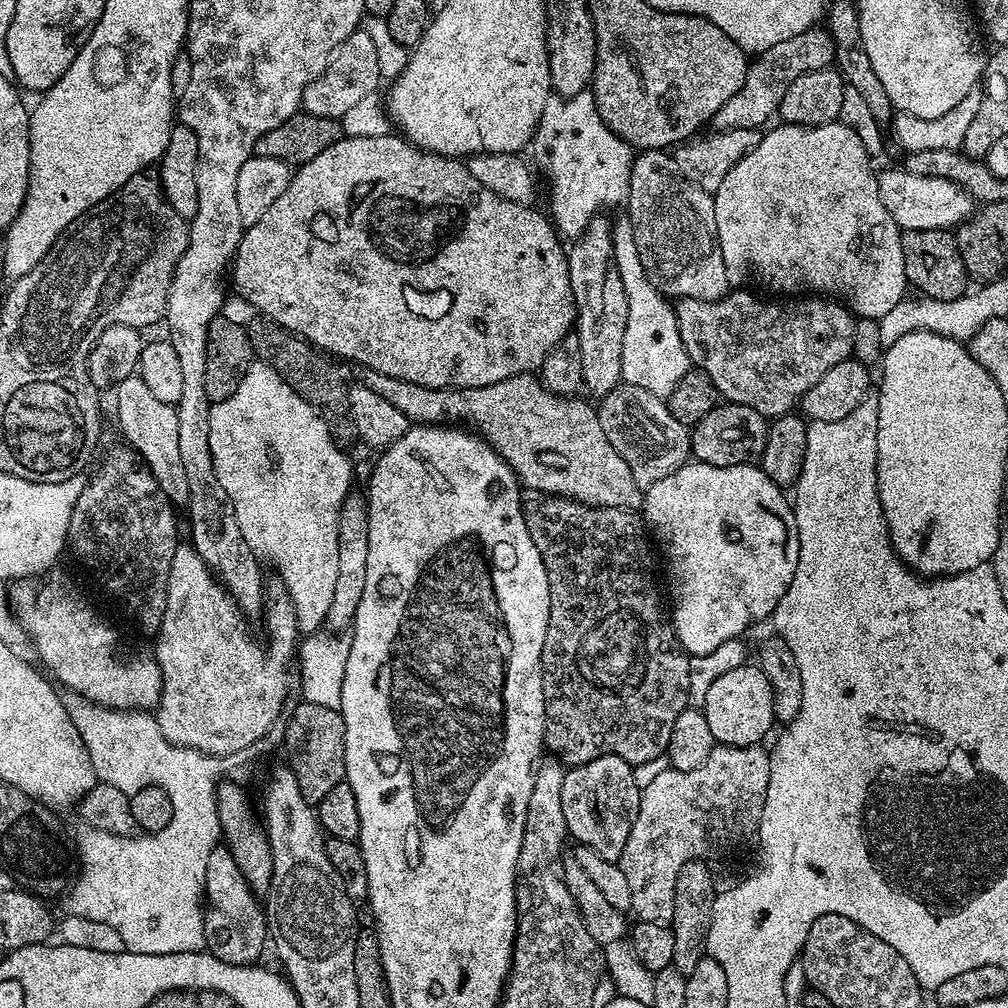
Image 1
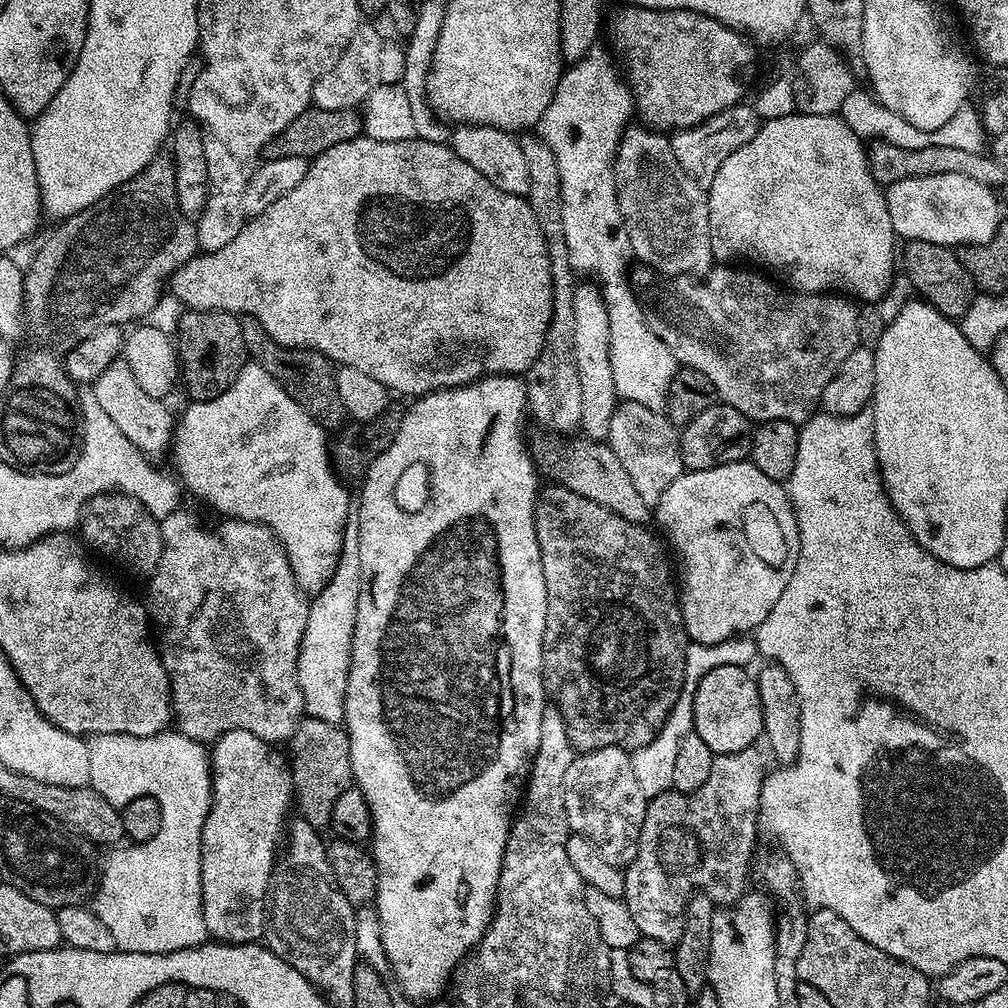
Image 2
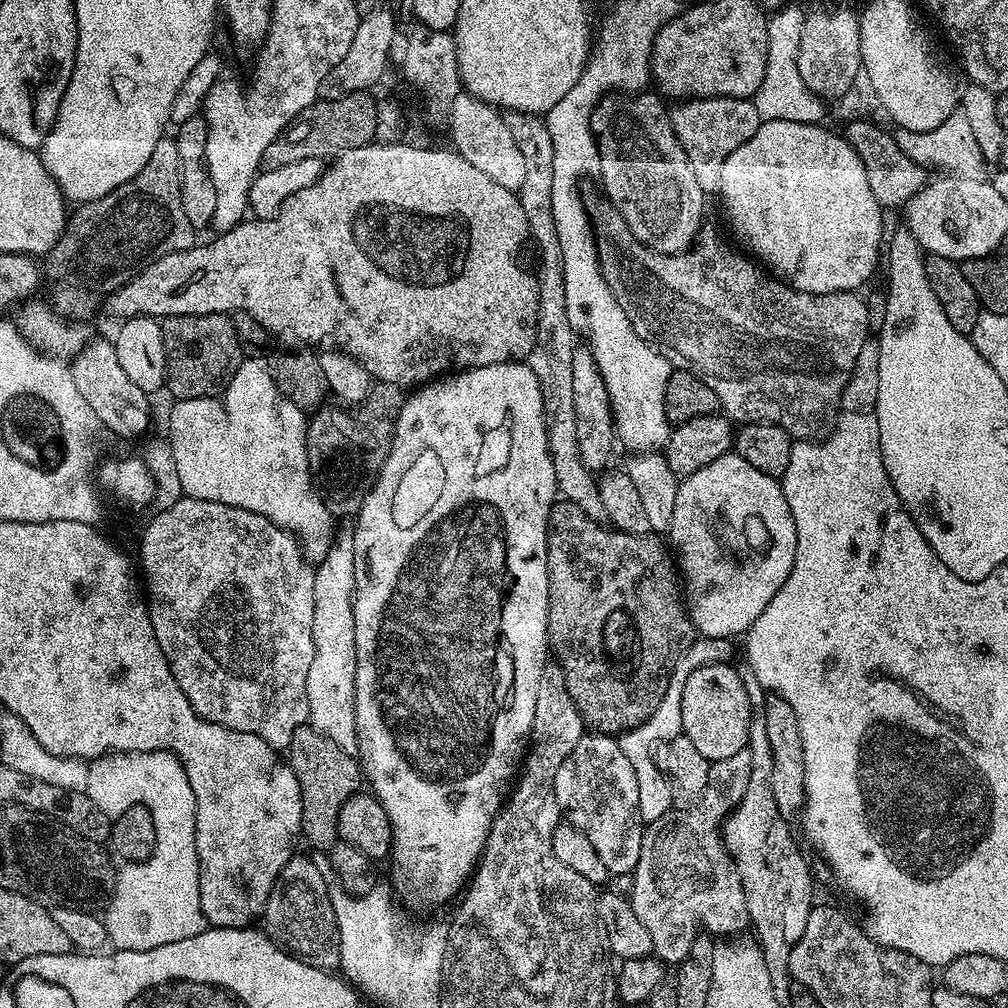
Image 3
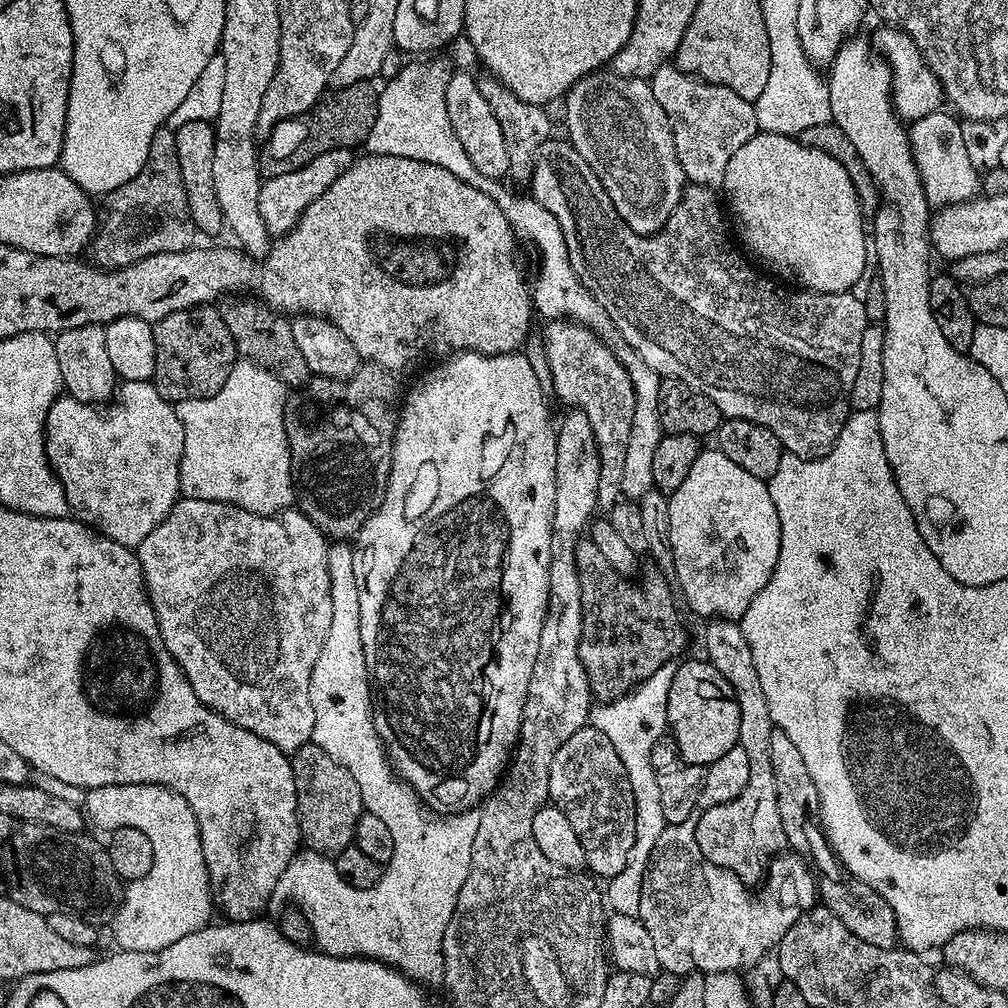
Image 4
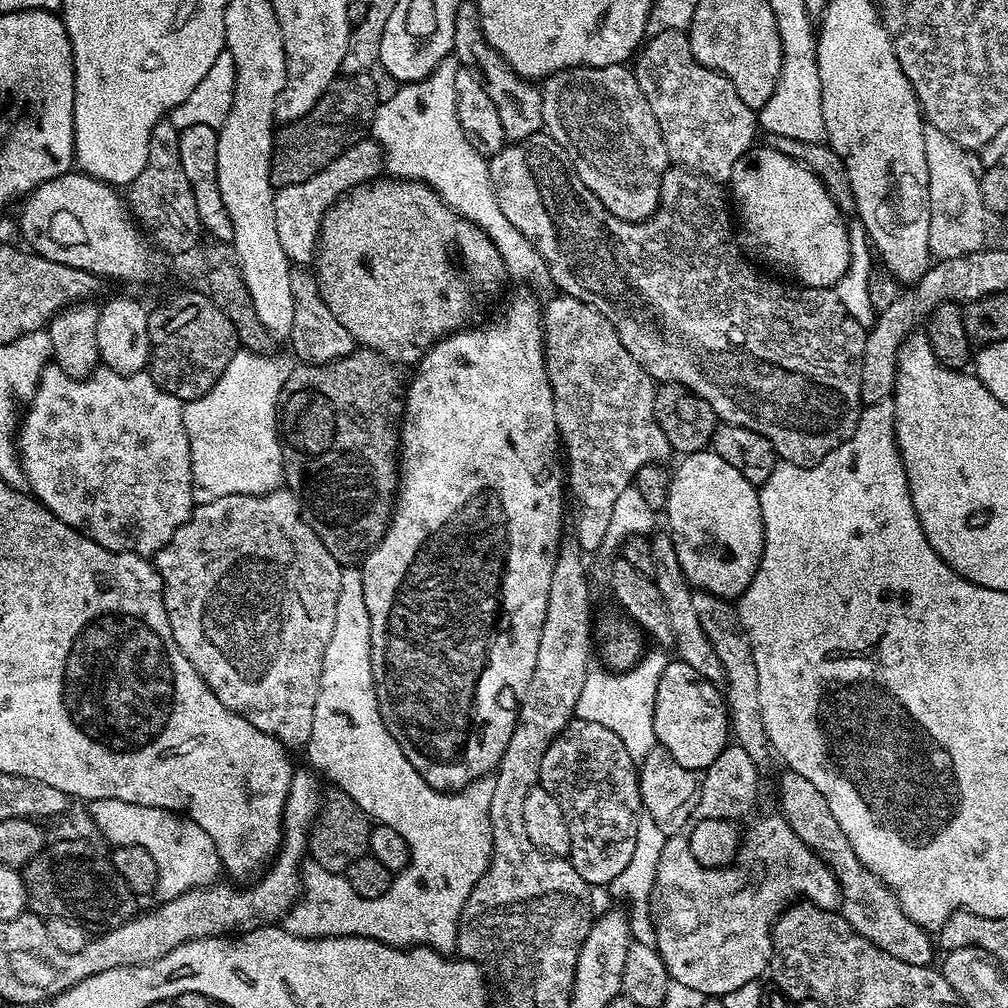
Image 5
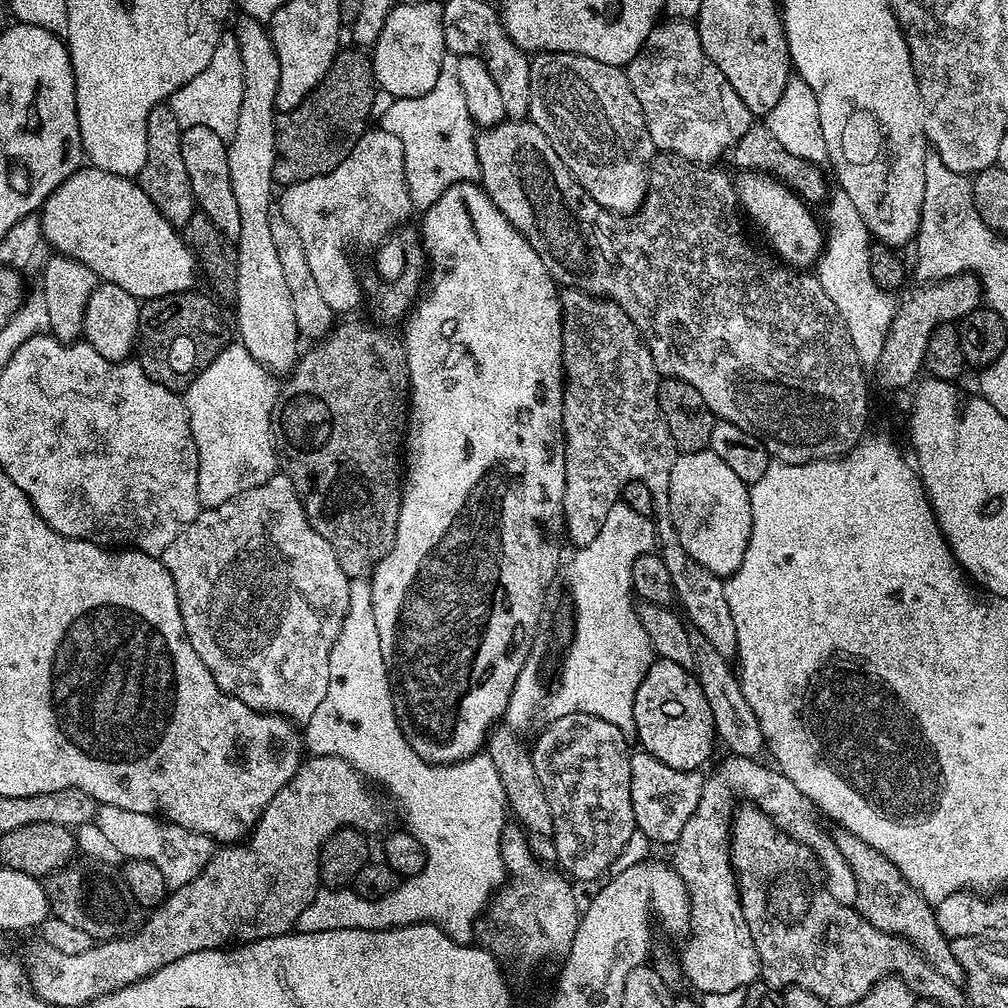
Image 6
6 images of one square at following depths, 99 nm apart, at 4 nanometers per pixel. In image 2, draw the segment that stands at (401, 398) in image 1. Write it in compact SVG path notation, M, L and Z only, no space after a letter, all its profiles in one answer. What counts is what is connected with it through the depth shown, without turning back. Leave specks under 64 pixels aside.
M587 438L572 440L568 449L563 452L556 444L548 444L538 452L538 460L550 475L556 476L565 488L574 490L590 502L598 502L598 506L606 506L618 518L626 518L626 522L647 525L653 519L654 512L650 505L639 496L634 482L630 482L630 474L626 474L626 466L618 462L618 454L604 442L593 442Z

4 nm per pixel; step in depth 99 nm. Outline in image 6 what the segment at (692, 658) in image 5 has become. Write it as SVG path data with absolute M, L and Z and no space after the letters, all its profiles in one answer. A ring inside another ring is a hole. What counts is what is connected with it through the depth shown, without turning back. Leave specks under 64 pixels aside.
M692 630L689 631L691 646L695 650L695 675L699 684L702 686L702 692L706 695L706 702L710 705L710 712L714 717L714 724L717 739L728 748L731 755L748 757L755 759L760 756L760 752L766 746L761 726L758 724L757 716L750 704L742 694L741 684L737 673L729 659L721 656L707 642L702 633ZM732 665L732 668L731 666Z

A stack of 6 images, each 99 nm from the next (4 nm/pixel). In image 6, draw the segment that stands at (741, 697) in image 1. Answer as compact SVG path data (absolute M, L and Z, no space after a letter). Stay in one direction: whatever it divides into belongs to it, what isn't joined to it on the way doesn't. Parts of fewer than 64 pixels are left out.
M656 658L642 678L641 685L634 695L634 726L635 739L640 740L639 747L654 758L658 758L658 762L666 762L666 766L674 766L674 770L695 772L703 769L703 764L712 756L712 747L718 744L714 717L697 677L689 669L678 666L678 662L669 660Z

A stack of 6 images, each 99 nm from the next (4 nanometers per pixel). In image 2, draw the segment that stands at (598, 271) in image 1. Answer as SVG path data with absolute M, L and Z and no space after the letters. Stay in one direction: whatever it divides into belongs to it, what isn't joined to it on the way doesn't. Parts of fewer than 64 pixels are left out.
M581 283L574 294L574 358L578 366L578 382L582 385L580 428L587 439L604 442L608 439L610 418L614 418L618 397L614 370L610 370L610 318L601 289L592 284Z

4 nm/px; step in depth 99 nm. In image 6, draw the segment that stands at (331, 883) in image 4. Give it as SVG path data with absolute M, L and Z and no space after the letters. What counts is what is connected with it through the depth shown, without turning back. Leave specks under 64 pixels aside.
M352 578L349 579L348 582L348 590L350 592L350 602L348 603L346 616L342 622L342 626L338 630L338 638L330 650L330 686L326 686L326 698L322 698L318 710L314 710L314 714L310 714L308 723L303 725L302 744L311 755L337 756L346 762L350 762L350 766L354 766L354 770L358 770L360 775L367 778L369 781L375 782L375 780L377 780L378 783L385 784L385 786L388 787L389 794L392 795L393 802L400 807L400 812L404 815L403 827L411 836L418 838L418 842L426 854L426 862L424 863L424 868L418 874L401 879L393 892L377 900L361 900L357 897L355 891L349 890L347 887L321 887L320 891L316 893L314 902L310 902L310 906L306 906L306 910L302 910L302 914L296 923L295 931L386 930L387 928L401 928L402 926L410 926L411 924L437 924L437 926L439 926L454 942L458 942L459 944L469 943L474 936L476 921L480 919L494 893L506 879L502 854L500 853L500 839L503 838L504 829L506 827L506 821L504 821L504 819L509 819L510 813L508 811L508 799L506 799L504 791L502 790L502 778L498 778L498 770L494 770L493 759L490 758L486 752L479 752L468 759L459 760L458 763L450 764L427 764L425 760L418 758L418 754L414 754L414 750L406 742L406 738L402 734L402 730L396 721L396 711L394 710L394 704L392 702L392 687L388 681L388 667L382 658L382 642L378 642L378 626L374 623L374 600L372 598L371 583L364 578Z

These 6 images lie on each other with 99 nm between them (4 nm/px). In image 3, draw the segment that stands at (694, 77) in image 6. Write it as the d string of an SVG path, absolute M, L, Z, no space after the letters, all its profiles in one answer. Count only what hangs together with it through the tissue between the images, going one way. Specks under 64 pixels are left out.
M711 96L701 100L681 100L673 108L676 109L671 109L670 112L672 129L678 142L682 142L682 150L686 150L686 158L694 170L694 179L698 181L698 186L706 194L719 193L722 186L722 165L726 163L726 158L730 158L730 154L734 154L738 146L747 145L749 138L760 129L762 121L755 103L751 99Z

